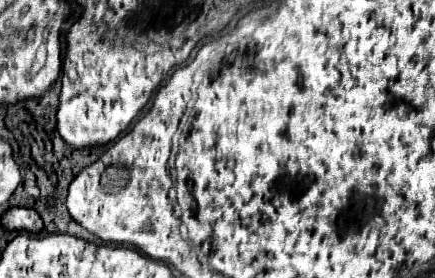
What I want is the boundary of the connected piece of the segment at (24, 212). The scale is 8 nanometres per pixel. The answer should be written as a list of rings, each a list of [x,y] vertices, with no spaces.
[[[11,207],[1,219],[3,231],[17,231],[17,233],[31,233],[37,235],[43,229],[43,221],[35,209],[27,207]]]

